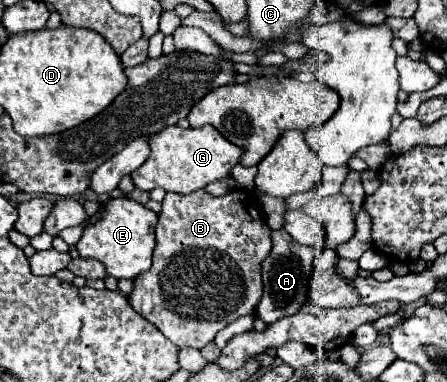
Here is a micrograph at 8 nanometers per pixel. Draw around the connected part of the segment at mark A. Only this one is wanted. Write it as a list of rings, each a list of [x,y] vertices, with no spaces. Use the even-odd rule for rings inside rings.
[[[283,228],[271,230],[271,240],[273,240],[273,248],[269,256],[261,262],[265,290],[263,290],[261,302],[257,304],[257,318],[263,320],[265,324],[271,324],[273,320],[299,312],[301,306],[309,300],[309,280],[315,268],[315,258],[317,258],[315,248],[303,246],[291,240],[291,236]]]

